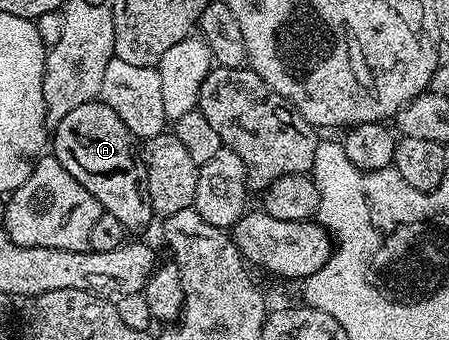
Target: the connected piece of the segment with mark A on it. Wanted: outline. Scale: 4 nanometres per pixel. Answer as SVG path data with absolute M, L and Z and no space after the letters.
M100 99L75 106L75 110L52 129L51 154L71 178L91 190L104 211L115 214L115 218L123 222L126 233L141 232L149 223L154 223L145 162L139 155L138 141L111 106L102 104Z

